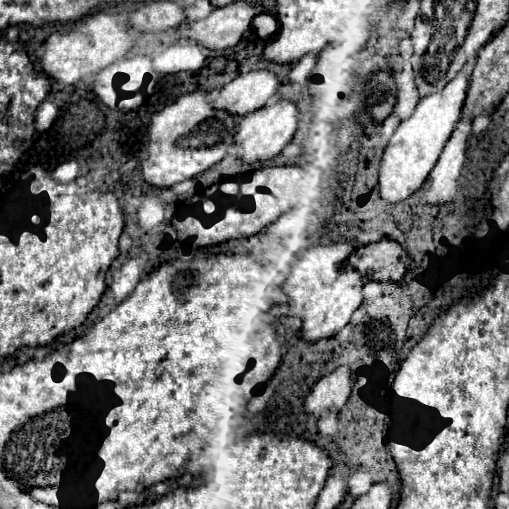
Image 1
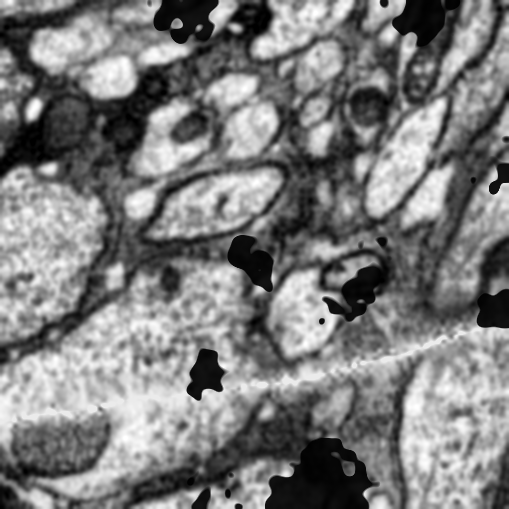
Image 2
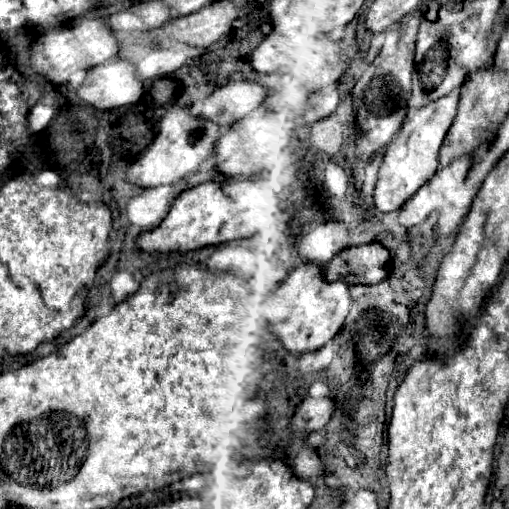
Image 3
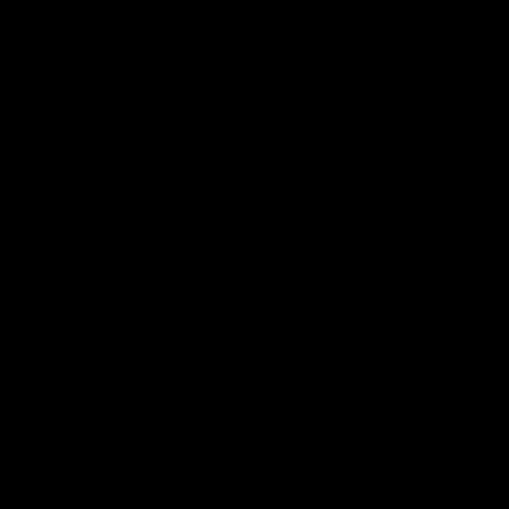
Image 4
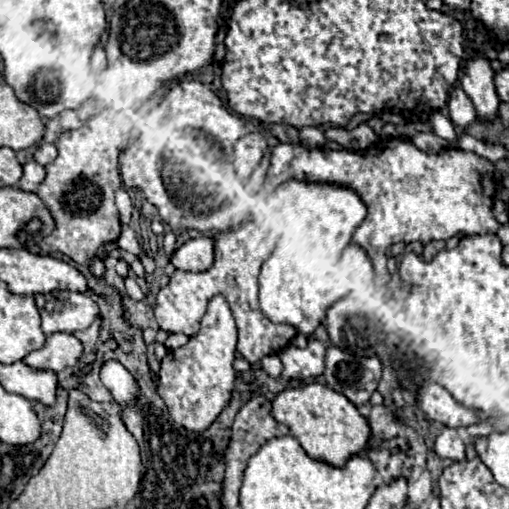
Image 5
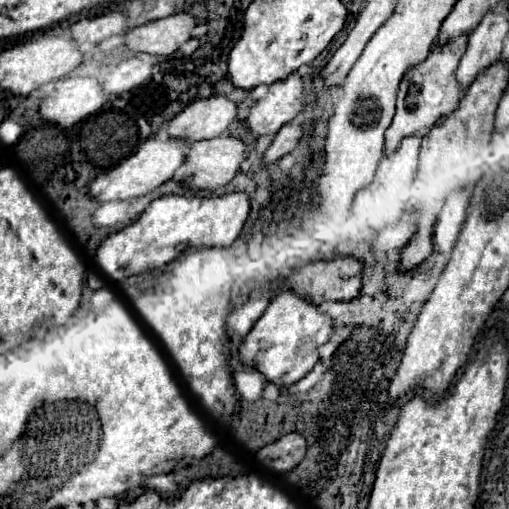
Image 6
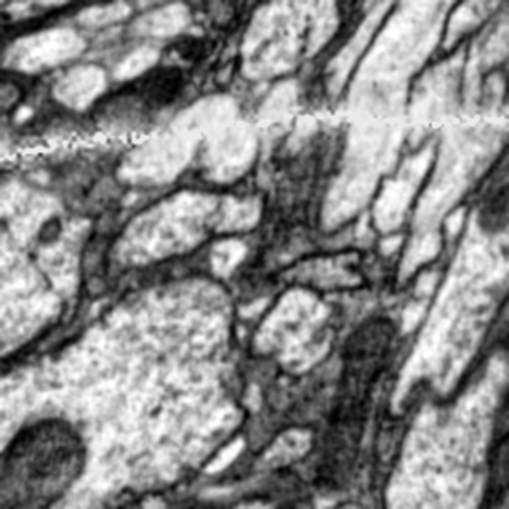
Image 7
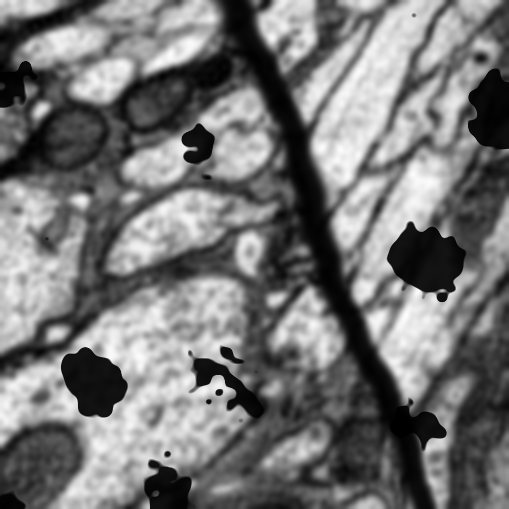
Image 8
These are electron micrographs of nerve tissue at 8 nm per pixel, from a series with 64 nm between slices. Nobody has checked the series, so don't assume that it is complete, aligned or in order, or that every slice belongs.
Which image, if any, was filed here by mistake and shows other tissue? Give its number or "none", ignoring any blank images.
5

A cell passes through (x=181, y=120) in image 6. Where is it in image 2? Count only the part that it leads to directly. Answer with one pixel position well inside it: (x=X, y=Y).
(x=234, y=89)

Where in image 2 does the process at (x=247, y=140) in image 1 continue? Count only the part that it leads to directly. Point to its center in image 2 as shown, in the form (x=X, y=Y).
(x=249, y=130)

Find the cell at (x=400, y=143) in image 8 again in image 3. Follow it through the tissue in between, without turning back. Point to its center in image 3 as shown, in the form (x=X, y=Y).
(x=463, y=41)

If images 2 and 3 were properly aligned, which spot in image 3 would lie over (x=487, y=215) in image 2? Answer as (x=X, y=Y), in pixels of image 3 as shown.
(x=500, y=205)

